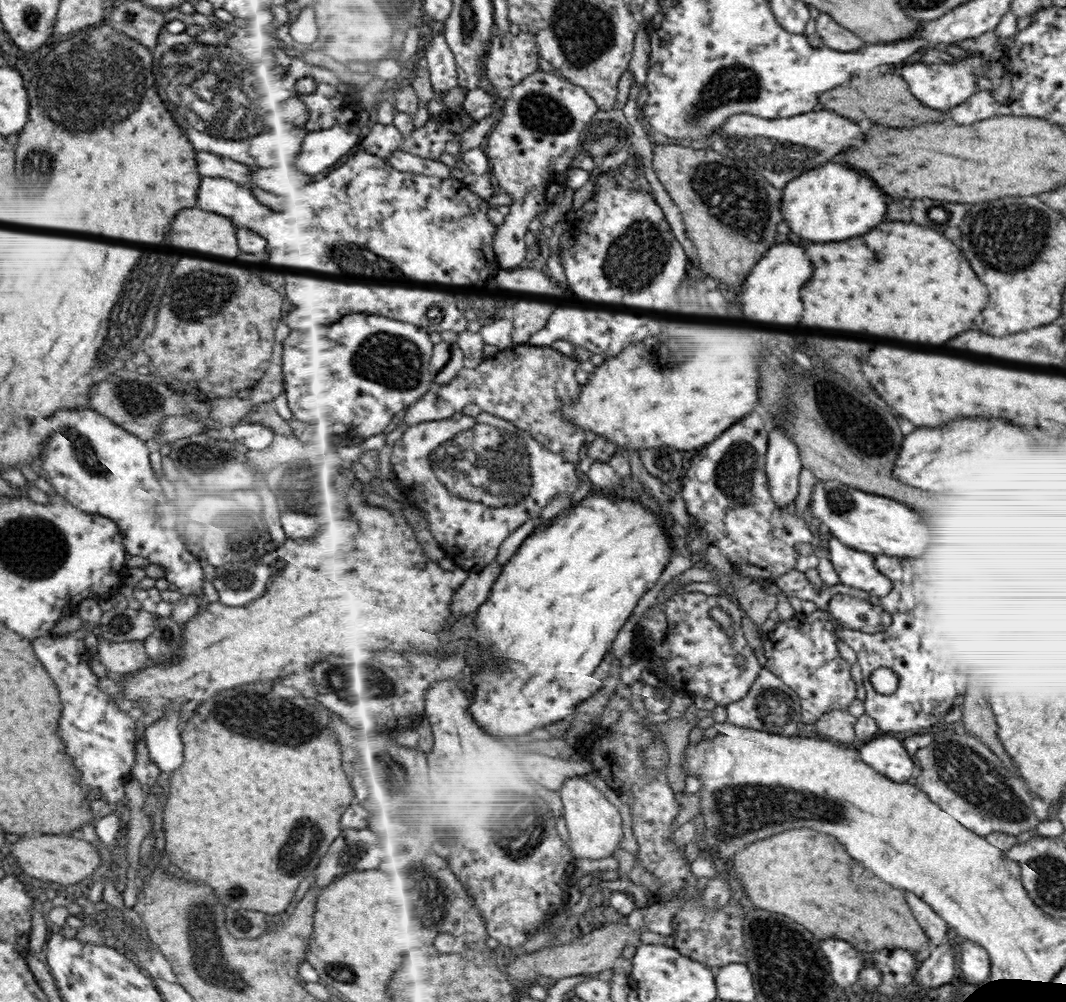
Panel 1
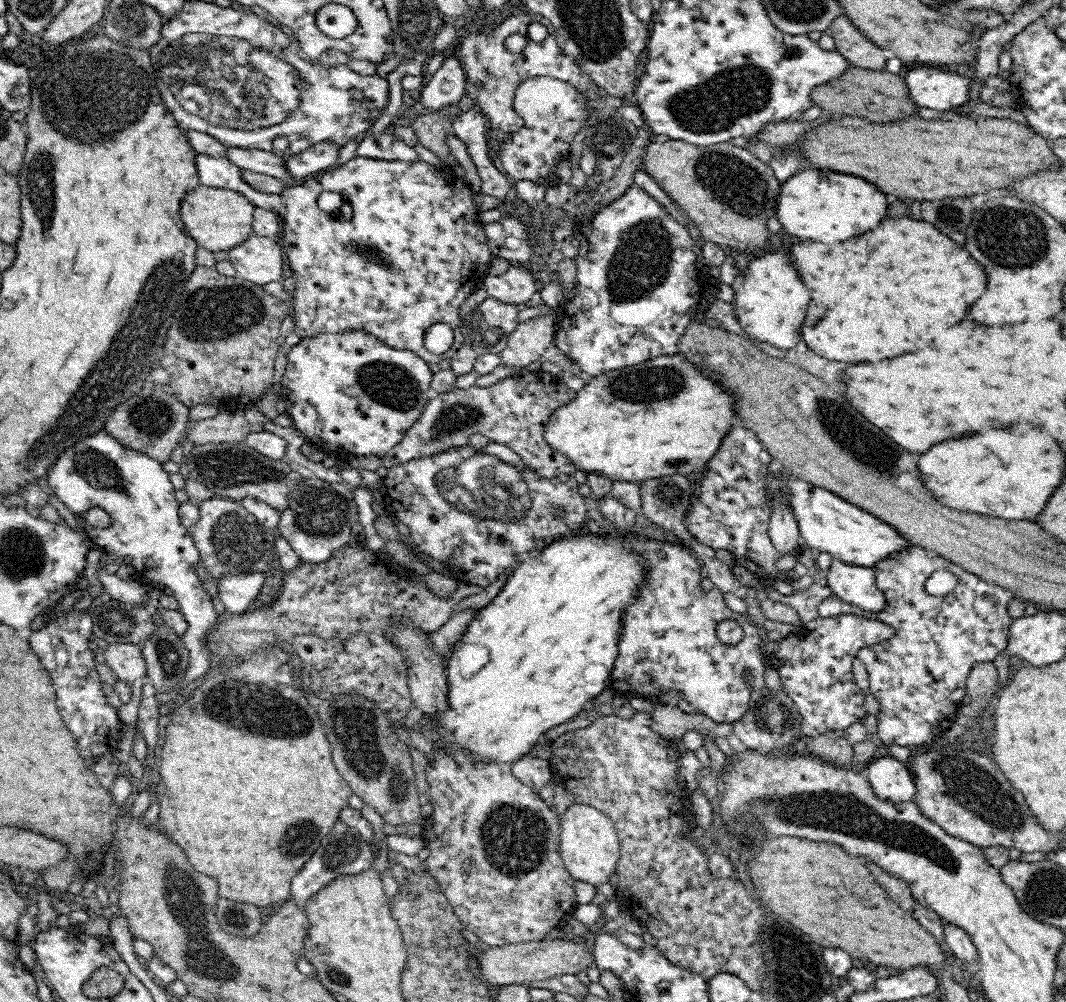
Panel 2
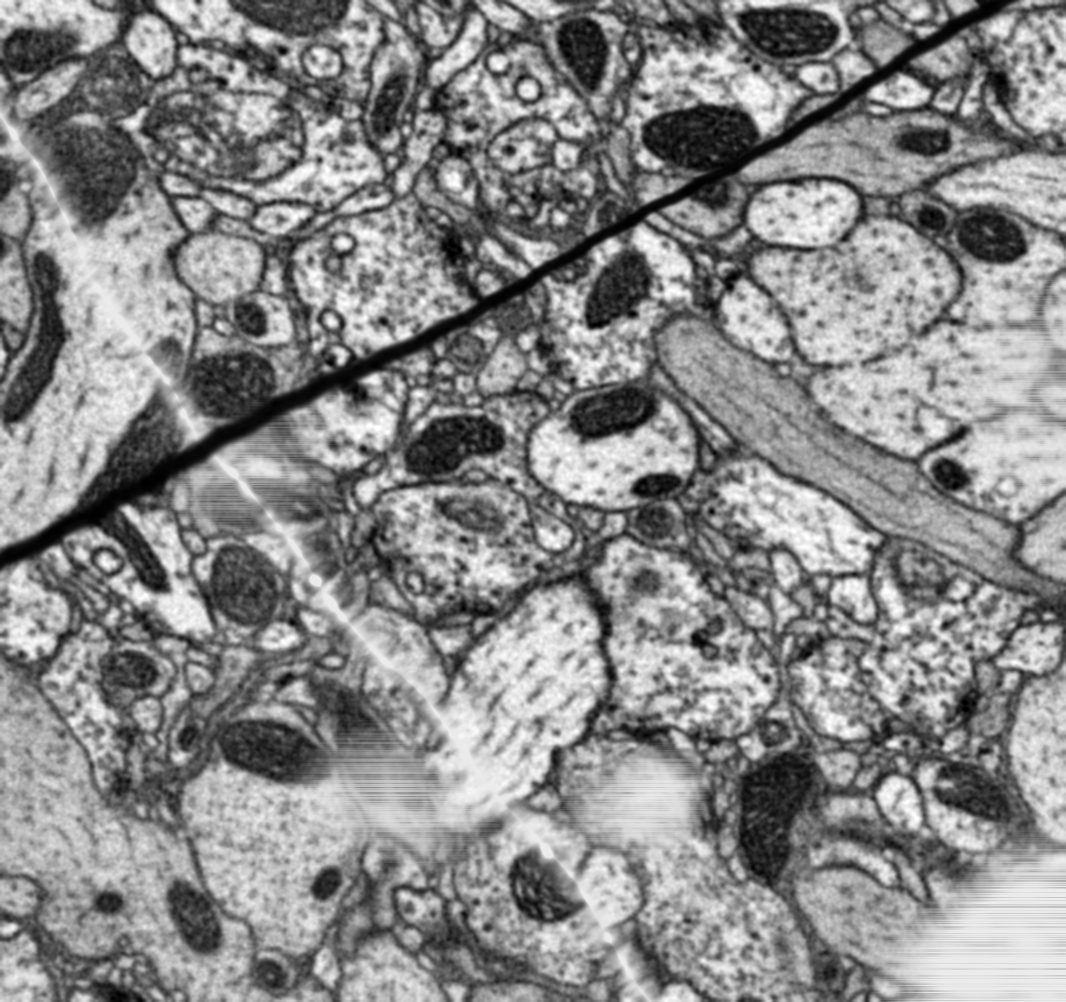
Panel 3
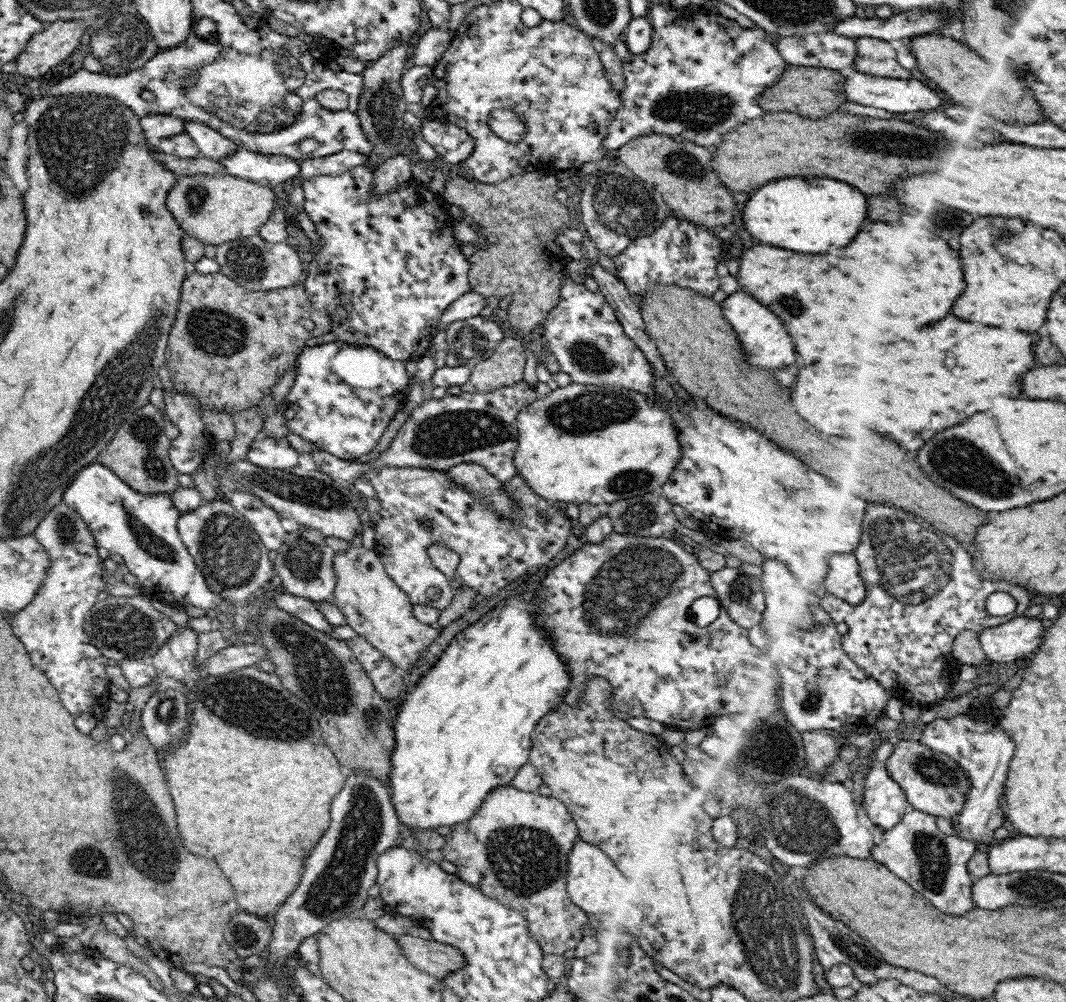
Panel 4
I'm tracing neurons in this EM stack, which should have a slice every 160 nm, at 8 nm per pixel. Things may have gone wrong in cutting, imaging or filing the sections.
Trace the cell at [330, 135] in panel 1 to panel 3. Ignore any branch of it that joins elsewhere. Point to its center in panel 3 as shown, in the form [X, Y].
[274, 220]

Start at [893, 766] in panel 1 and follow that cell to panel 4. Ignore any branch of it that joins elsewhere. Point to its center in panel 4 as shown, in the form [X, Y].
[884, 803]

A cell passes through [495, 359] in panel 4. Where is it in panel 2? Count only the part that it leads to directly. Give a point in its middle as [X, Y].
[525, 344]

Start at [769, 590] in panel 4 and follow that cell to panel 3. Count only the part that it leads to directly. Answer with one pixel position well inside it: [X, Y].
[785, 571]

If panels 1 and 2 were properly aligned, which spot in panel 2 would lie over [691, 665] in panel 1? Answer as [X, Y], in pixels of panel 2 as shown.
[699, 679]

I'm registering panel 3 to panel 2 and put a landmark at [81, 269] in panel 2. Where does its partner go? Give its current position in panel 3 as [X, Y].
[94, 347]

